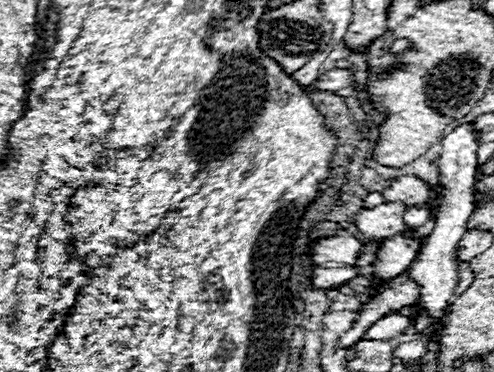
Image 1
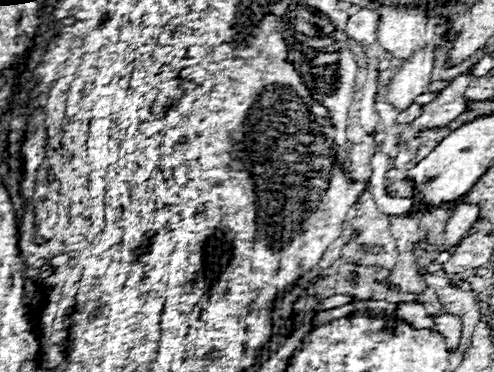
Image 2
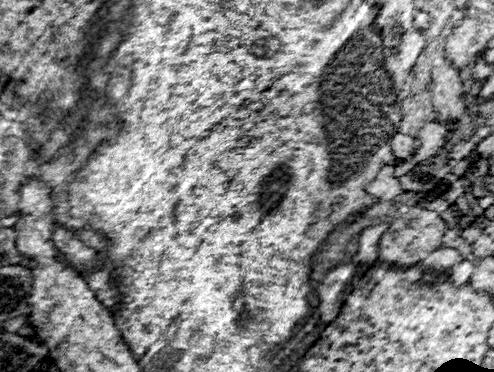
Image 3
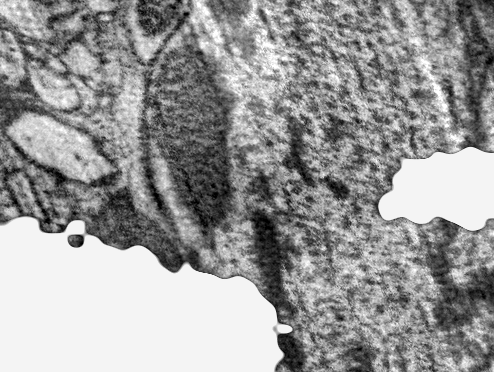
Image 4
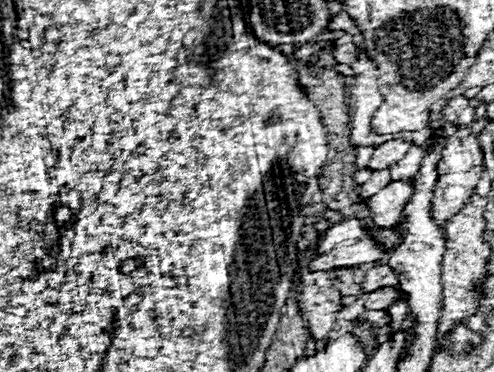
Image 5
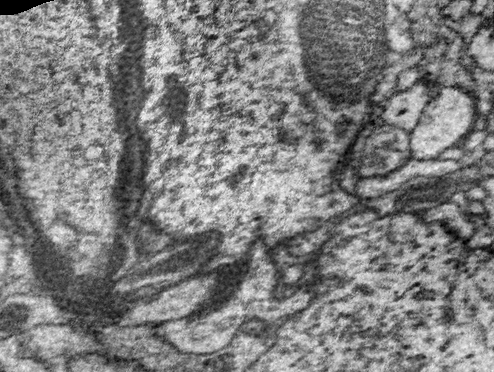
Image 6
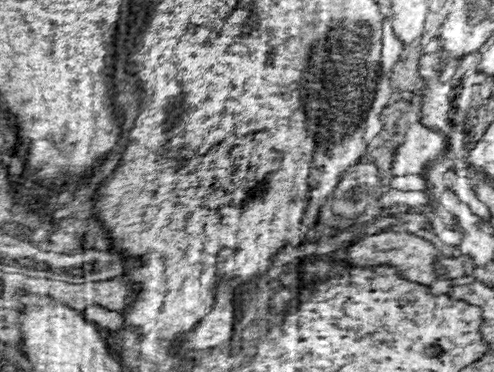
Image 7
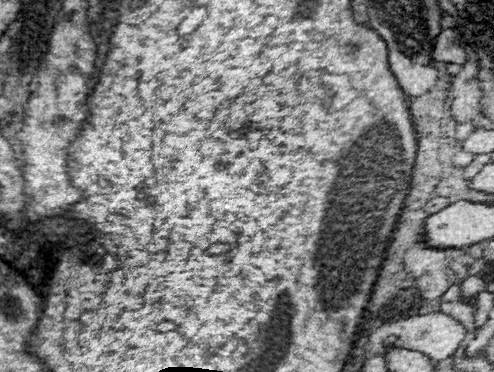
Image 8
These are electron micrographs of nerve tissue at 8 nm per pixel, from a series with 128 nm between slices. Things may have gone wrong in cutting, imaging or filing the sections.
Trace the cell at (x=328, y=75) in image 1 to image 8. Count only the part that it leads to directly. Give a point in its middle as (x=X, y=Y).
(x=447, y=49)

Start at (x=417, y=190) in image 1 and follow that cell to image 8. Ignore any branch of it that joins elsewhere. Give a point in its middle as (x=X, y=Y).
(x=483, y=141)

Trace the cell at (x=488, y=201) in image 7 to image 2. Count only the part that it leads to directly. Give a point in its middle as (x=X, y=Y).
(x=464, y=218)

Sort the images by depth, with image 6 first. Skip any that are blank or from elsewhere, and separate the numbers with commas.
6, 7, 3, 2, 4, 8, 5, 1

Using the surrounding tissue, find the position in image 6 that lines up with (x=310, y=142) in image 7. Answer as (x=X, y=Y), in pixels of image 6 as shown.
(x=321, y=128)

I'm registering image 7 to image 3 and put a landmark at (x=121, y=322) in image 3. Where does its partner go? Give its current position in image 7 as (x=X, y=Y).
(x=96, y=327)

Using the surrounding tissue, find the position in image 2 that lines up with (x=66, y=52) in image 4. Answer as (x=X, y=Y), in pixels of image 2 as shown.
(x=414, y=100)

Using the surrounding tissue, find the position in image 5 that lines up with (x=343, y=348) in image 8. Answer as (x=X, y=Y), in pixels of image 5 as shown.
(x=257, y=349)

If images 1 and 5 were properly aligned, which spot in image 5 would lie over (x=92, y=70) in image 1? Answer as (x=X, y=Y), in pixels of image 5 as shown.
(x=59, y=62)

